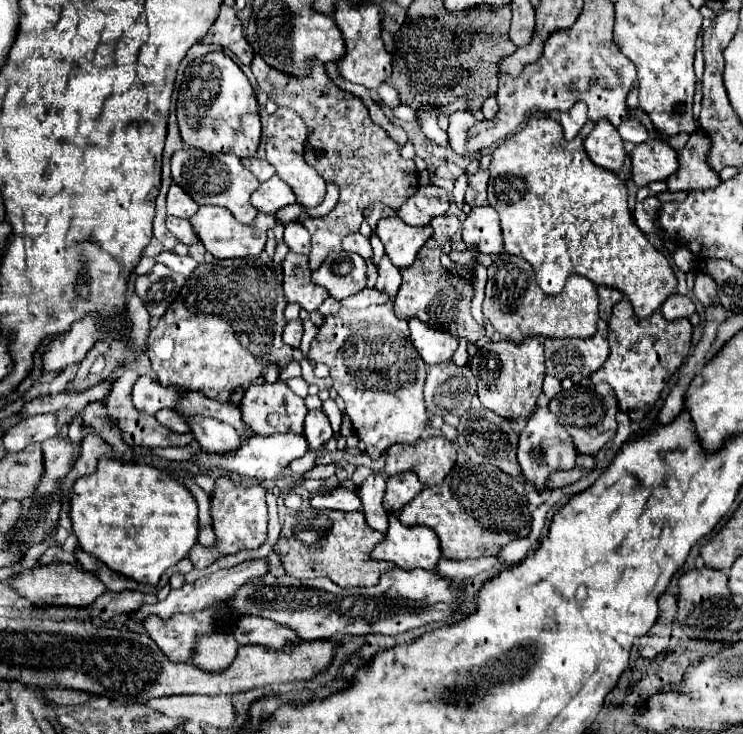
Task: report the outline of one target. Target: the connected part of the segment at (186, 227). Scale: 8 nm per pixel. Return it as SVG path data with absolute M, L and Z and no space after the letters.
M168 217L168 219L166 219L166 227L170 229L170 233L172 233L178 241L182 241L182 243L186 243L186 245L194 245L194 243L200 241L198 235L196 235L196 231L194 231L194 227L192 227L192 223L190 223L188 219Z

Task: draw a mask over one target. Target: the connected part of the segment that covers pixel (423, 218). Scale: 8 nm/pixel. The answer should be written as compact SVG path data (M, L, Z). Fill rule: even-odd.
M422 185L416 191L416 195L412 195L412 199L404 203L404 207L400 207L398 217L404 219L408 225L424 227L434 217L446 215L448 207L450 207L450 197L446 189L438 185Z

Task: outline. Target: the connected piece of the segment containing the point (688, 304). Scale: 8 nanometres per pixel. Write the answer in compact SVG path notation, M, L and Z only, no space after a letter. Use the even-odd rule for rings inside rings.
M678 293L670 295L670 299L662 305L662 315L670 321L680 319L680 317L690 317L694 311L696 311L696 307L694 307L692 299L686 295L678 295Z

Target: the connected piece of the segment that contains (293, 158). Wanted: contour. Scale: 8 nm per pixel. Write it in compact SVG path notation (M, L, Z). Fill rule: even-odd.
M280 107L274 115L270 115L268 129L266 129L266 161L274 165L276 175L292 187L292 191L296 193L298 201L304 207L316 207L324 201L326 183L304 157L306 141L308 141L308 127L292 109Z

